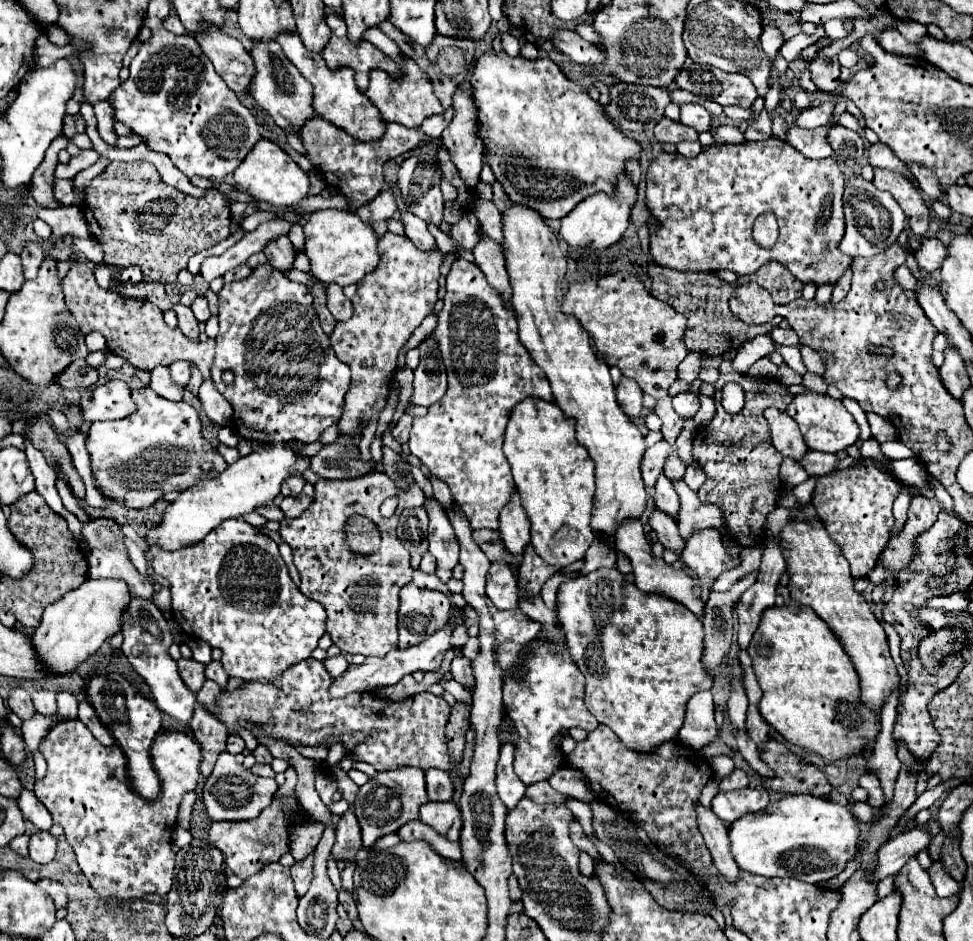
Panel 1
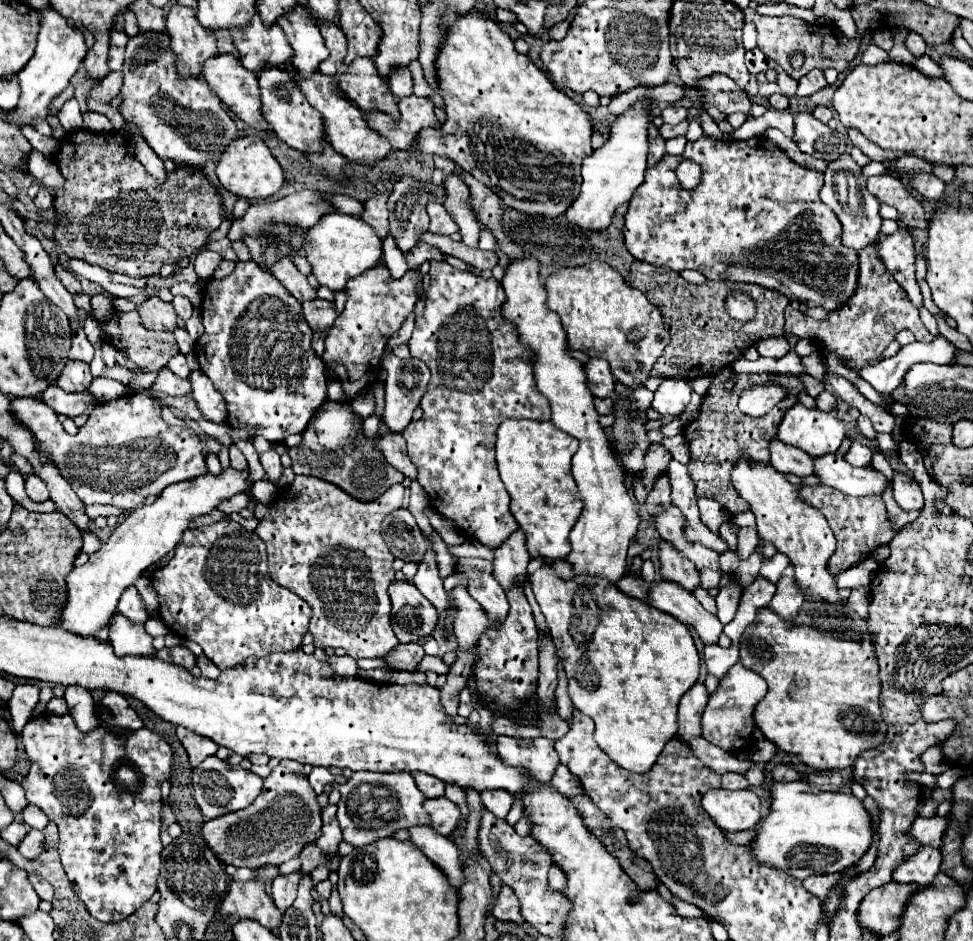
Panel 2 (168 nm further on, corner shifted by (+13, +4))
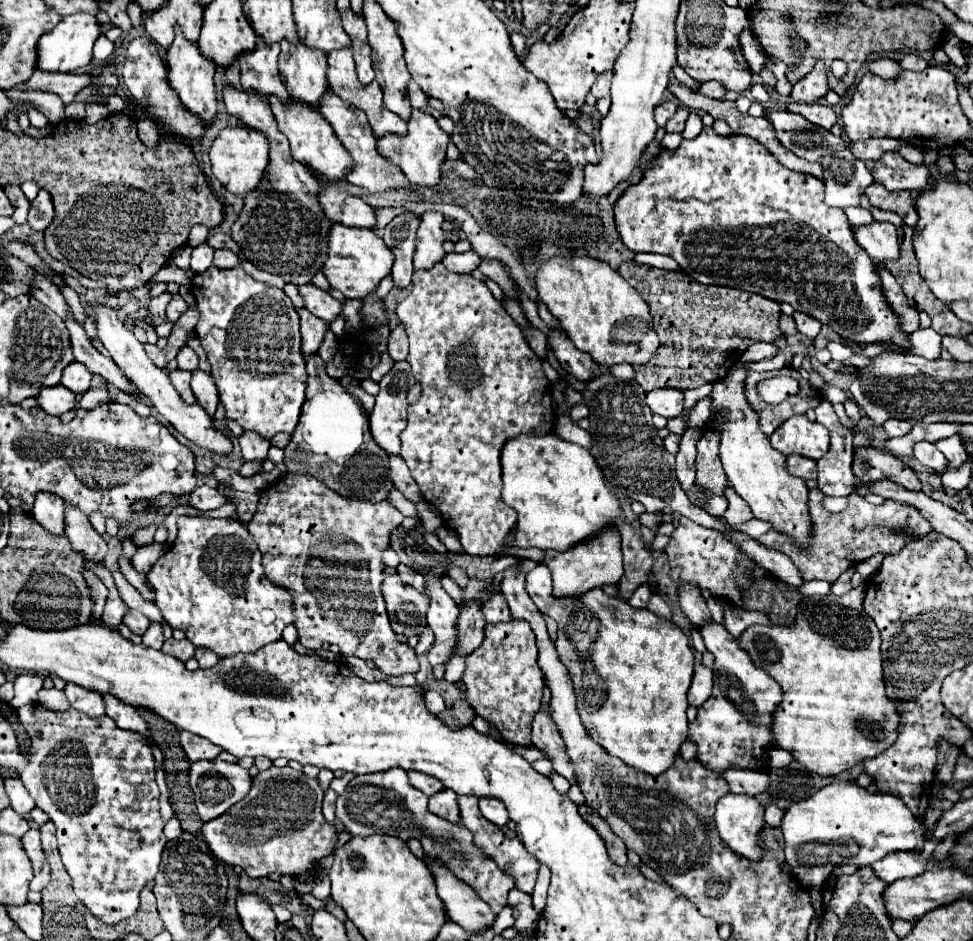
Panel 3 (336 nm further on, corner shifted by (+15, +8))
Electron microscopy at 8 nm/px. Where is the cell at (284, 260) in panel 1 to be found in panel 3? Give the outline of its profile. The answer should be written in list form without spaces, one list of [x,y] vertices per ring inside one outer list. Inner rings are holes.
[[[313,284],[299,286],[299,294],[305,300],[305,308],[311,314],[315,314],[317,318],[321,318],[321,320],[333,322],[337,316],[343,314],[341,302],[337,298],[333,298],[329,292],[323,292],[317,286],[313,286]]]

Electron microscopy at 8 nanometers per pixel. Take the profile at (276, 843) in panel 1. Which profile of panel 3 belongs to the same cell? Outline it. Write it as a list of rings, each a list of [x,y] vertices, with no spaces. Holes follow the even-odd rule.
[[[269,768],[253,776],[249,794],[223,816],[203,824],[203,836],[213,856],[225,864],[241,866],[251,878],[267,874],[307,876],[317,862],[335,850],[337,828],[321,814],[321,786],[317,778],[285,768]]]

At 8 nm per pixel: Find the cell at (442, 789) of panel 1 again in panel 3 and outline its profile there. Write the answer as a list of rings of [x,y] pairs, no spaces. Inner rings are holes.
[[[409,772],[409,782],[413,784],[413,788],[421,790],[425,796],[433,796],[433,794],[443,790],[443,784],[437,778],[425,776],[421,772]]]

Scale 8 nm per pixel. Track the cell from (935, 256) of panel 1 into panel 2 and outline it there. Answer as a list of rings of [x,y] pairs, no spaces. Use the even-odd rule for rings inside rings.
[[[899,228],[895,234],[879,234],[879,256],[883,258],[887,270],[895,276],[901,288],[907,292],[909,300],[919,308],[923,304],[917,280],[915,280],[915,240],[907,228]]]

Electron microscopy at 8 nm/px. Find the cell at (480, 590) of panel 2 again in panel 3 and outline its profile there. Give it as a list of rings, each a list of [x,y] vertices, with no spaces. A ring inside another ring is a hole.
[[[501,592],[493,594],[491,600],[483,604],[483,614],[485,614],[485,620],[489,624],[499,624],[499,622],[509,622],[511,620],[509,606],[505,604],[505,598],[501,596]]]

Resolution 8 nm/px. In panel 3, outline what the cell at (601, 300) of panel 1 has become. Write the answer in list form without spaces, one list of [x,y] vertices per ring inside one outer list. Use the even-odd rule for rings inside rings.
[[[553,256],[541,264],[541,270],[535,276],[535,288],[539,292],[539,300],[547,304],[549,312],[559,320],[561,328],[571,336],[577,348],[591,354],[597,364],[607,368],[613,364],[645,364],[651,354],[657,352],[659,338],[653,330],[647,302],[607,262],[595,260],[591,256]]]

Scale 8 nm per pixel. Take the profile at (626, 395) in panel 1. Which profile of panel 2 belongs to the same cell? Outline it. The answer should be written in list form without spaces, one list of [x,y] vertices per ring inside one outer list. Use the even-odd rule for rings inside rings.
[[[591,358],[585,364],[585,368],[587,368],[587,378],[589,378],[591,392],[597,398],[607,398],[609,394],[615,392],[615,378],[611,376],[611,368],[609,368],[607,360]]]

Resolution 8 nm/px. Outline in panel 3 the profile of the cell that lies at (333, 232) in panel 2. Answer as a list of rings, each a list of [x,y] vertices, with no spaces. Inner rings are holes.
[[[333,224],[329,234],[329,256],[323,266],[323,274],[327,276],[331,288],[339,290],[345,298],[365,298],[379,286],[385,276],[391,274],[393,260],[393,252],[373,230]]]

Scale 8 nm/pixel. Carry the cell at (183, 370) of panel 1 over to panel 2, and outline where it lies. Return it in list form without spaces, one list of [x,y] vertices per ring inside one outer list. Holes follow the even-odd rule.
[[[175,354],[175,356],[169,360],[167,368],[169,368],[173,374],[177,374],[179,378],[187,378],[189,372],[191,372],[189,366],[187,366],[187,362],[185,362],[185,356],[183,356],[183,354]]]

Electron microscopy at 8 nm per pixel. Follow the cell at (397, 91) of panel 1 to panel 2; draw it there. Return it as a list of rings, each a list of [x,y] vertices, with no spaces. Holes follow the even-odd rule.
[[[415,94],[399,100],[399,120],[391,120],[385,112],[365,112],[367,124],[385,136],[395,150],[411,150],[415,134],[429,126],[439,126],[433,114],[433,102],[429,98],[419,98]]]

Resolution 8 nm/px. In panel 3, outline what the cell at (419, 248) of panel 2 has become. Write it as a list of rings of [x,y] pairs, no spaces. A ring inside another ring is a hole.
[[[469,250],[469,252],[465,252],[465,254],[455,254],[455,252],[453,252],[453,254],[447,254],[445,260],[443,260],[443,264],[445,264],[445,268],[449,268],[451,272],[471,274],[473,270],[479,268],[481,260],[479,260],[479,256],[477,256],[473,250]]]

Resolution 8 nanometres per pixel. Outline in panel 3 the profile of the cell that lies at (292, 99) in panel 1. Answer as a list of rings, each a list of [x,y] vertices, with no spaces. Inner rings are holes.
[[[271,98],[269,104],[271,104],[271,110],[279,124],[279,130],[287,136],[287,140],[291,144],[291,154],[297,162],[307,164],[317,176],[321,176],[329,182],[339,182],[339,180],[347,178],[347,174],[353,170],[353,158],[345,152],[343,144],[337,140],[329,122],[315,108],[297,104],[295,100],[289,100],[289,104],[287,104],[287,102],[279,102],[275,98]]]

